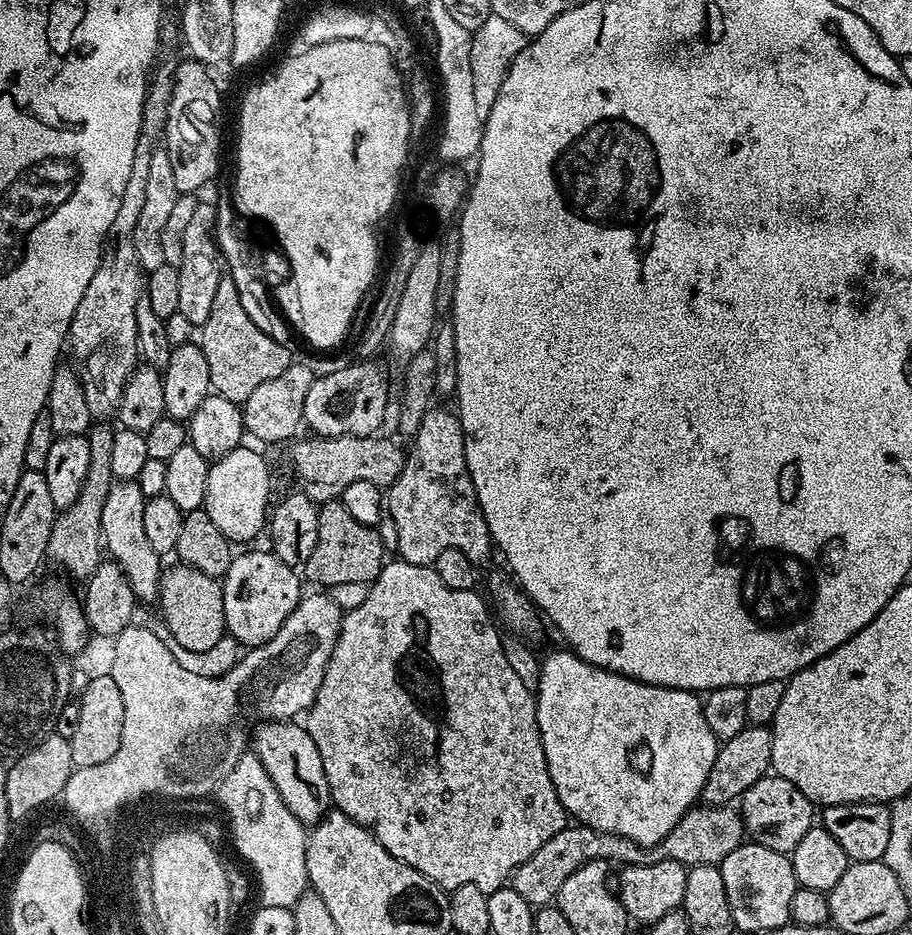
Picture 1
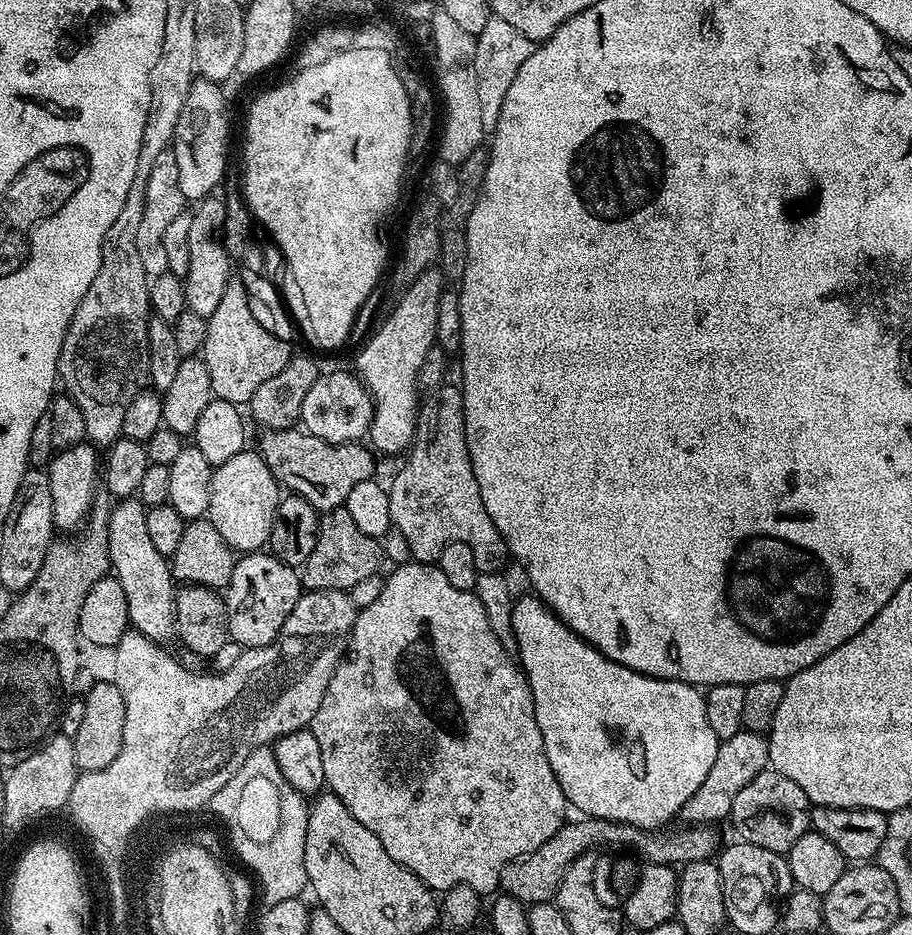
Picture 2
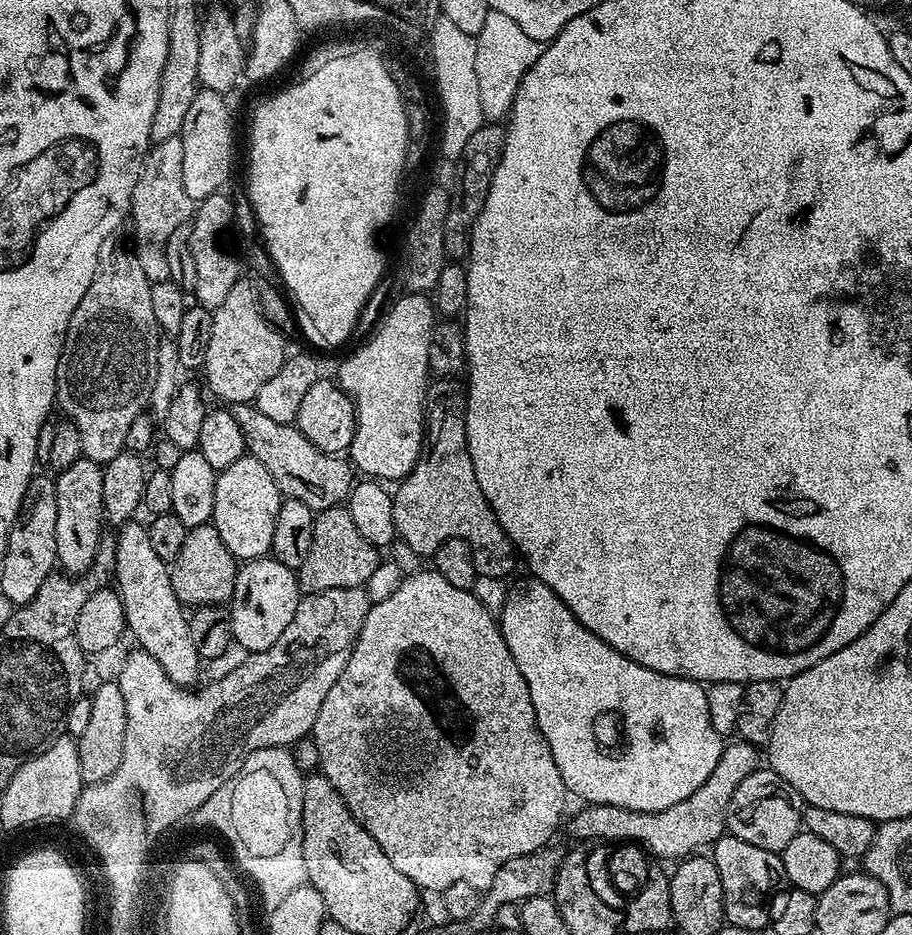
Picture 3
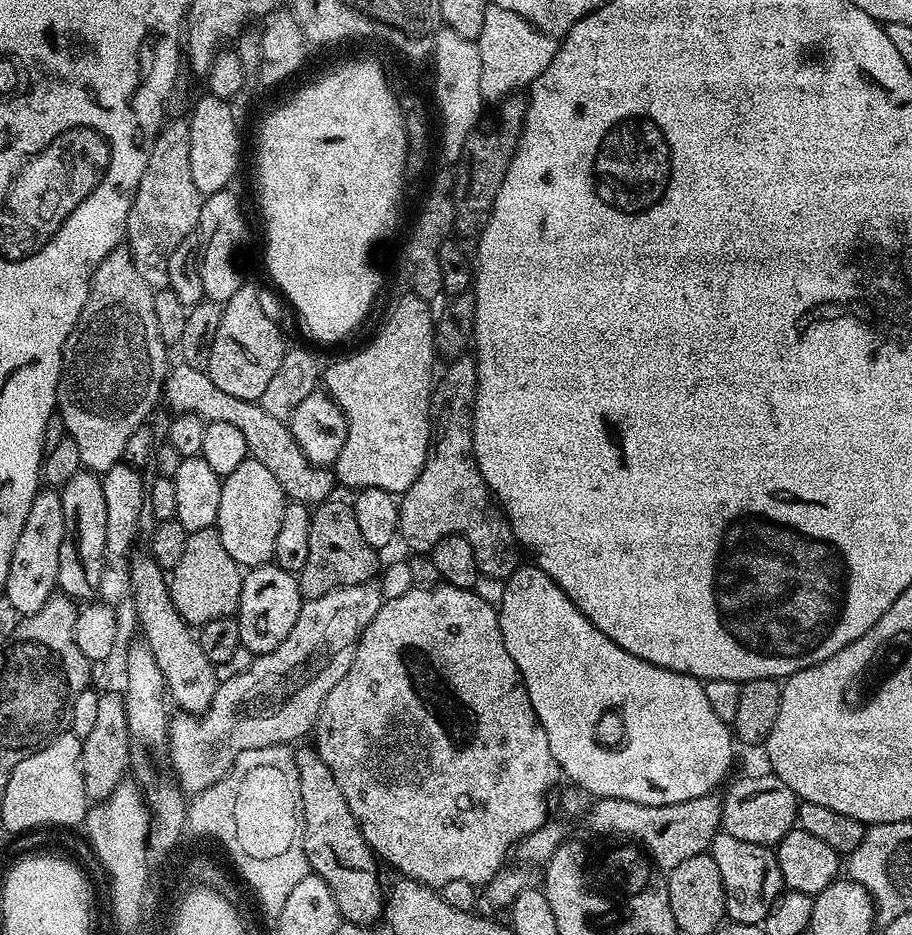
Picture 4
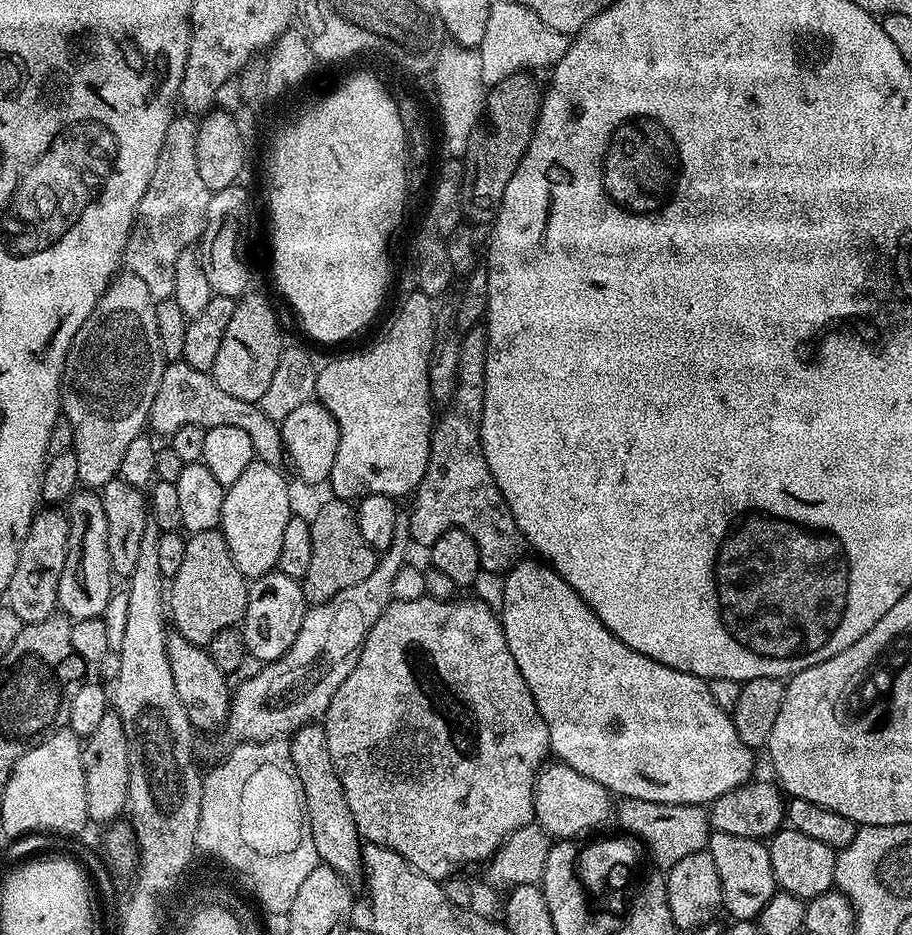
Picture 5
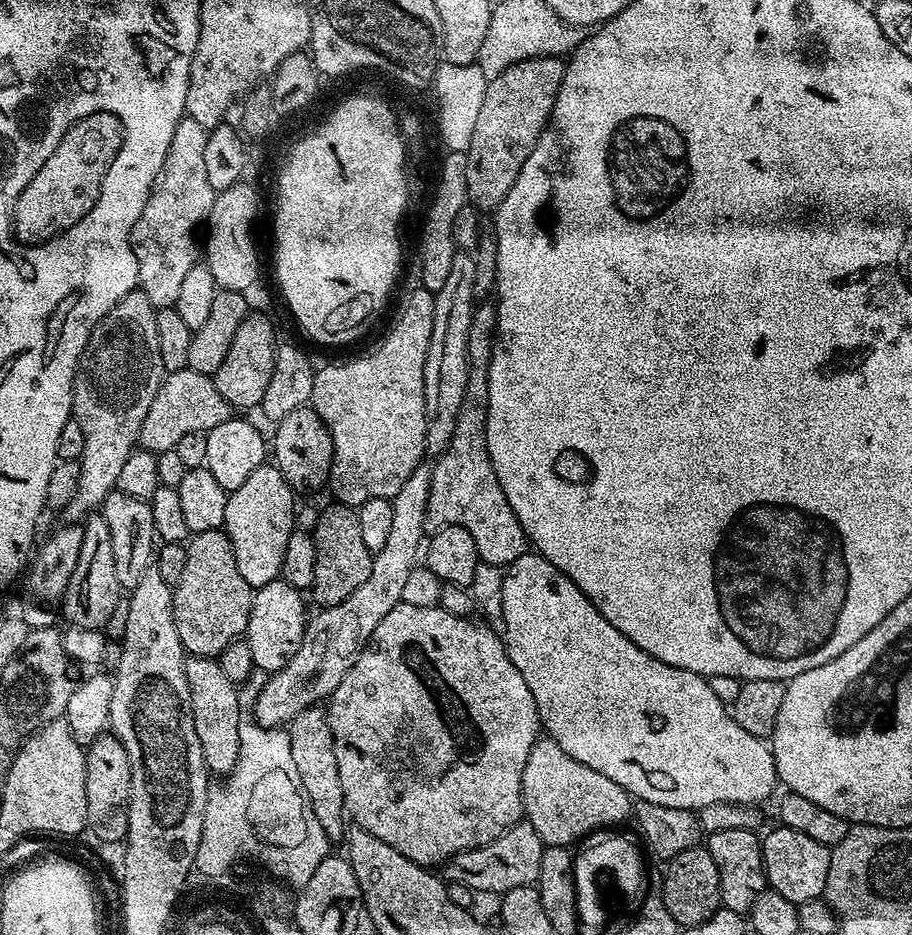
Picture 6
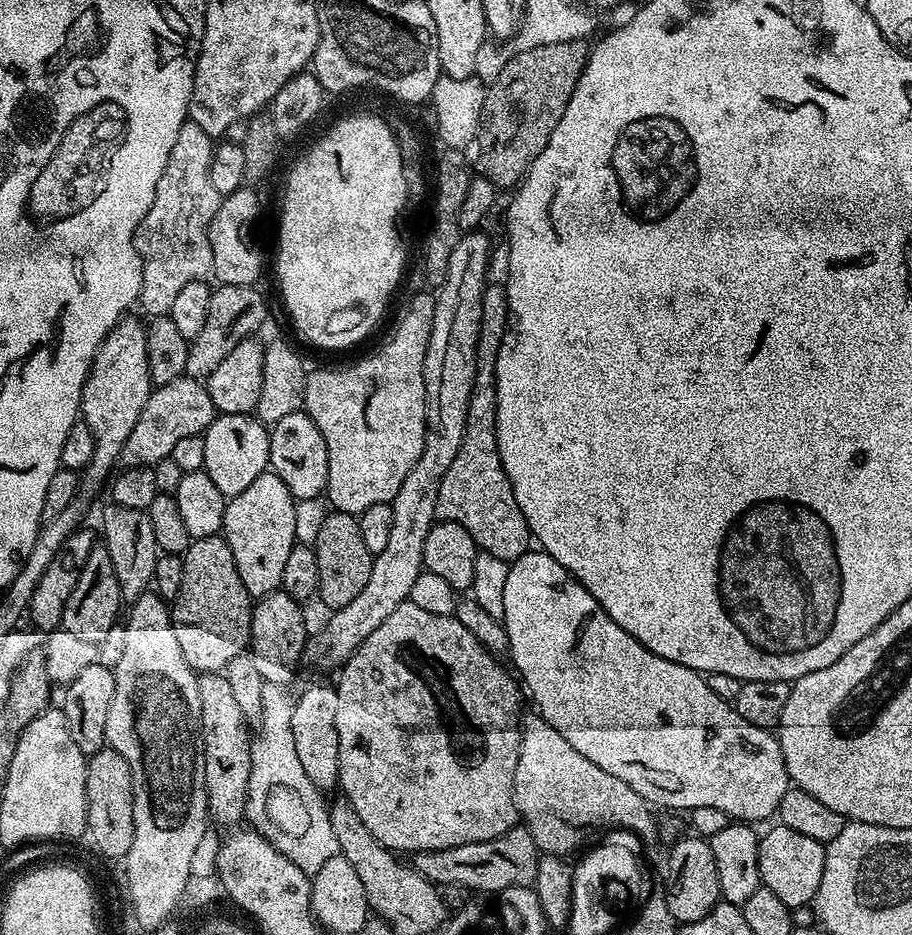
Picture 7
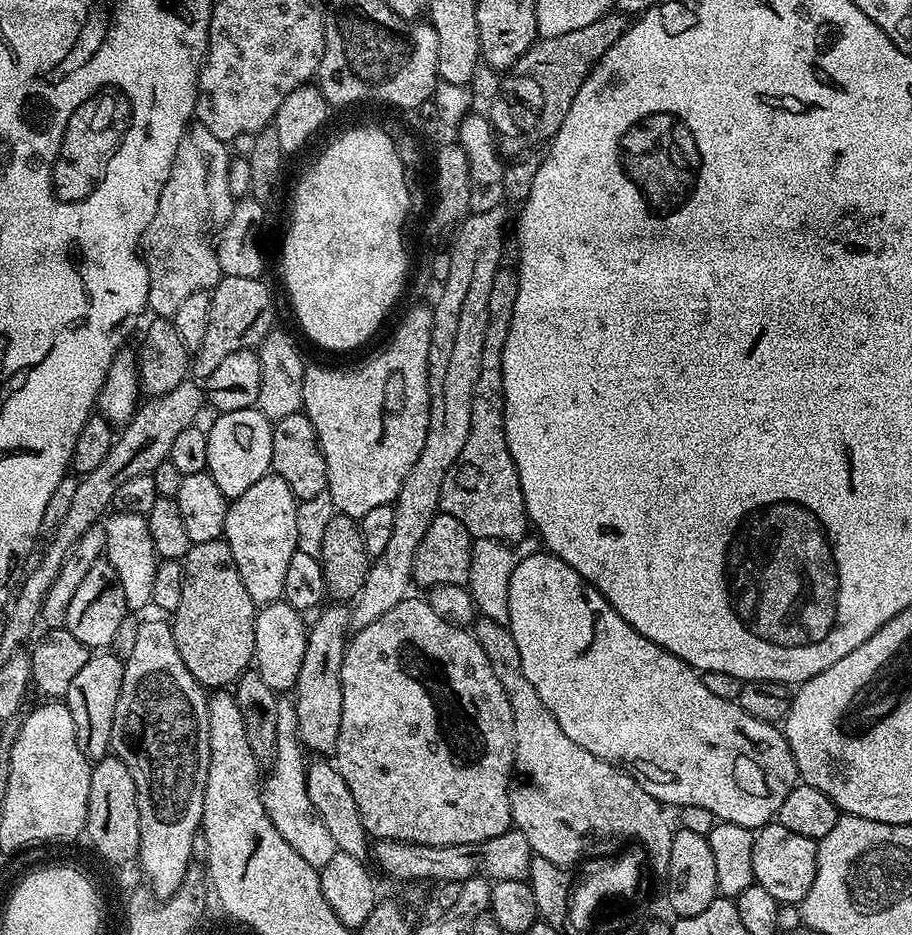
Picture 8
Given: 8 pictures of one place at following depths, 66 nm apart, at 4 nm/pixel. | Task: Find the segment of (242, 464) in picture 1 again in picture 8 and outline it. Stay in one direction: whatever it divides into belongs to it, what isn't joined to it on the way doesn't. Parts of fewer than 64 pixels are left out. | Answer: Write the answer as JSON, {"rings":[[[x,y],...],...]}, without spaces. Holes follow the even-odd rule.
{"rings":[[[275,474],[258,478],[254,486],[250,486],[228,505],[223,539],[227,540],[230,554],[234,554],[234,566],[238,566],[238,574],[242,574],[242,583],[246,585],[246,591],[257,606],[272,604],[283,597],[286,570],[290,570],[290,558],[294,558],[298,551],[296,539],[300,536],[300,520],[296,517],[296,507],[296,495],[292,493],[290,486],[286,486],[286,482],[282,482],[282,478]]]}

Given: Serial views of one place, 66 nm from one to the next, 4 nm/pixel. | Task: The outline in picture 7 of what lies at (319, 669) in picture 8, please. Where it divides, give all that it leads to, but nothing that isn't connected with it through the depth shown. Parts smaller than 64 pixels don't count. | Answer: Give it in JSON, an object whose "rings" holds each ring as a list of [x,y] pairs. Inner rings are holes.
{"rings":[[[312,684],[292,704],[290,726],[294,730],[294,750],[306,770],[306,778],[321,790],[335,789],[340,778],[338,758],[338,730],[334,722],[334,710],[338,710],[338,694],[329,684]]]}

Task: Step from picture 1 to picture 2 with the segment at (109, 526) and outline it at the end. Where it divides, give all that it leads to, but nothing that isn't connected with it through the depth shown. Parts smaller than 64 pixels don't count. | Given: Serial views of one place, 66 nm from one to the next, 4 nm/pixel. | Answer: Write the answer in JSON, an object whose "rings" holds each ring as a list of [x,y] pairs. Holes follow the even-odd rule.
{"rings":[[[124,498],[113,507],[110,514],[110,572],[118,582],[122,582],[122,590],[126,593],[126,610],[128,611],[129,625],[135,631],[146,634],[146,638],[157,642],[166,642],[177,635],[176,603],[177,585],[172,578],[169,557],[158,554],[154,541],[150,539],[150,529],[146,526],[148,508],[141,504],[139,499]]]}

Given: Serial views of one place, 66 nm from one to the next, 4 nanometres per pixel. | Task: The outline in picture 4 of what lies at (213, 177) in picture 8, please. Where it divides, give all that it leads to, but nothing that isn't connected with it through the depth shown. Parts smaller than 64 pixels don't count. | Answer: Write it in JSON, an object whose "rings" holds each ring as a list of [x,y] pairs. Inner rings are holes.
{"rings":[[[181,118],[165,123],[154,142],[154,150],[150,150],[150,162],[146,162],[146,170],[142,170],[142,178],[138,182],[138,190],[132,199],[128,223],[126,225],[126,247],[132,256],[134,266],[138,266],[138,274],[146,278],[153,290],[168,286],[168,259],[170,254],[182,242],[182,238],[193,235],[199,229],[200,215],[204,205],[204,196],[194,186],[194,178],[190,175],[190,130],[187,119]]]}

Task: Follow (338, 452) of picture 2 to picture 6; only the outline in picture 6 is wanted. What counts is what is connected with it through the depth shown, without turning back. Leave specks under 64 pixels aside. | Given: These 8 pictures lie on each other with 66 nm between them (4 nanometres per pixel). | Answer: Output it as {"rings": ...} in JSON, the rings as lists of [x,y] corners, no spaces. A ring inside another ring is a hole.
{"rings":[[[186,367],[177,372],[165,375],[158,386],[158,394],[154,394],[154,402],[150,402],[150,410],[146,410],[146,418],[142,418],[142,430],[138,441],[145,452],[157,454],[175,448],[186,434],[203,432],[207,434],[214,426],[222,426],[222,422],[233,419],[232,405],[218,394],[213,377],[203,376]]]}

